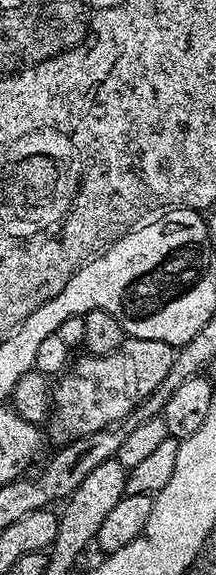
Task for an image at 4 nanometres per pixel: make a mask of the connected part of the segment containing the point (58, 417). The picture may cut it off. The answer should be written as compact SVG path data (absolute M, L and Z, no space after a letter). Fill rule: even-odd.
M127 337L120 348L108 355L82 355L55 380L58 382L53 382L52 408L48 414L51 435L58 443L65 443L123 421L145 397L160 387L160 383L164 383L175 352L175 346L156 339Z

